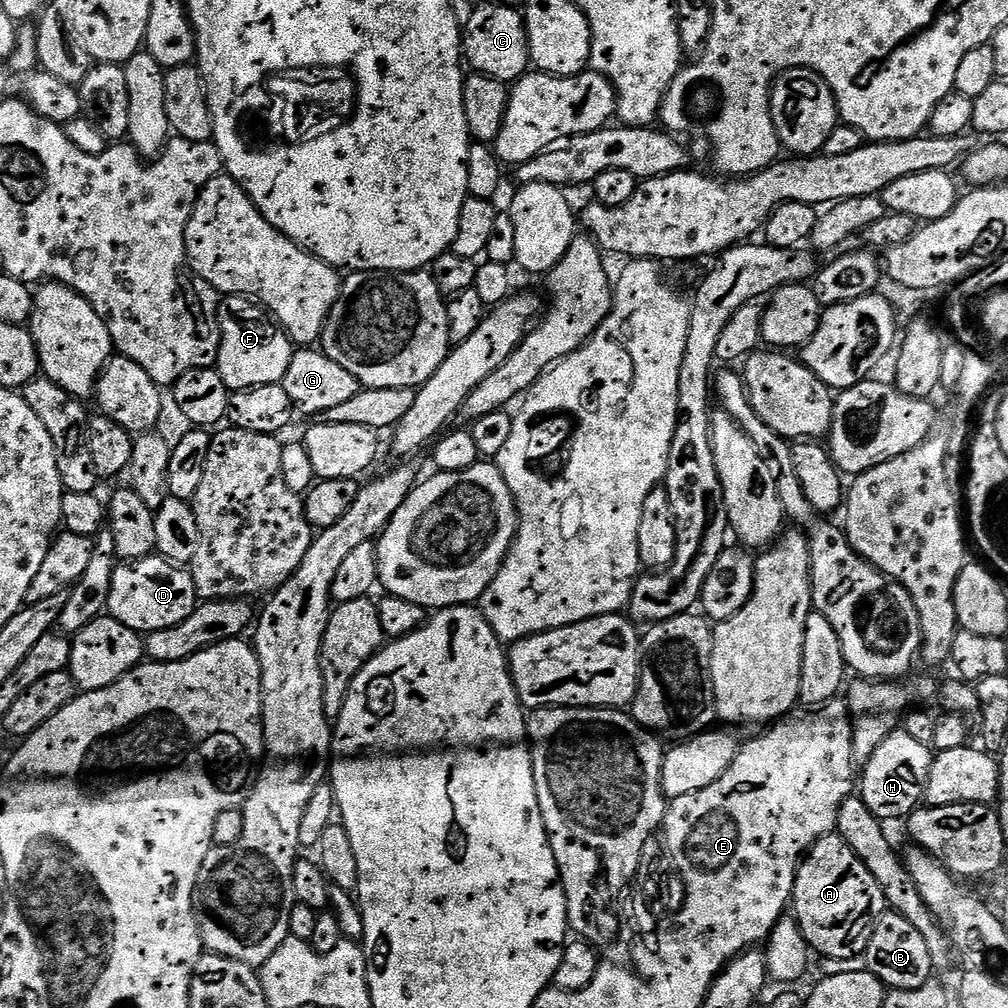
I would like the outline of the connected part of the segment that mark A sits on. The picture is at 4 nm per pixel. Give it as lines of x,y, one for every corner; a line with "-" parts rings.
839,834
824,836
808,849
800,869
796,872
796,881
790,901
791,911
800,924
802,934
806,938
809,949
828,960
852,960
863,957
870,946
870,938
874,934
874,926
878,918
886,911
884,891
878,882
874,882
874,874
866,870
864,863

